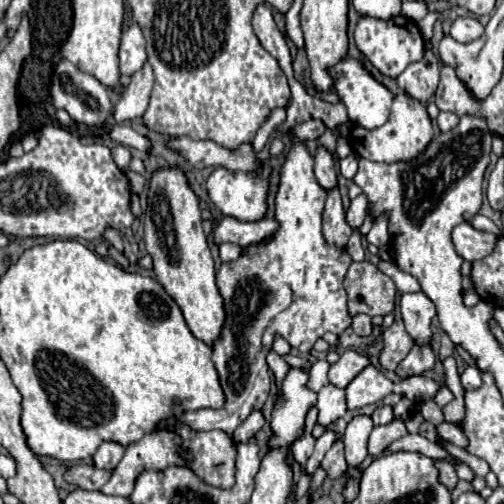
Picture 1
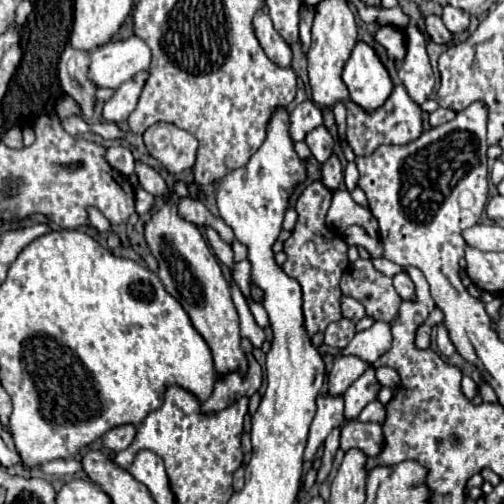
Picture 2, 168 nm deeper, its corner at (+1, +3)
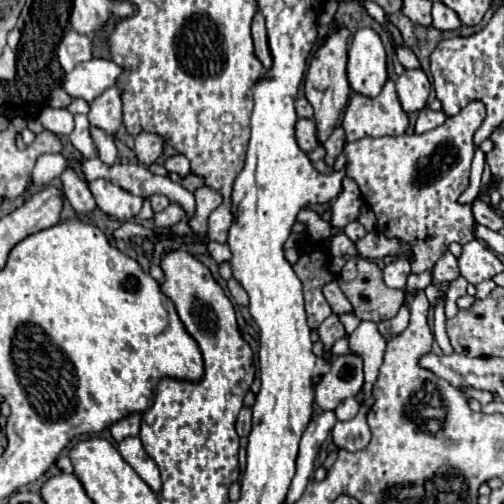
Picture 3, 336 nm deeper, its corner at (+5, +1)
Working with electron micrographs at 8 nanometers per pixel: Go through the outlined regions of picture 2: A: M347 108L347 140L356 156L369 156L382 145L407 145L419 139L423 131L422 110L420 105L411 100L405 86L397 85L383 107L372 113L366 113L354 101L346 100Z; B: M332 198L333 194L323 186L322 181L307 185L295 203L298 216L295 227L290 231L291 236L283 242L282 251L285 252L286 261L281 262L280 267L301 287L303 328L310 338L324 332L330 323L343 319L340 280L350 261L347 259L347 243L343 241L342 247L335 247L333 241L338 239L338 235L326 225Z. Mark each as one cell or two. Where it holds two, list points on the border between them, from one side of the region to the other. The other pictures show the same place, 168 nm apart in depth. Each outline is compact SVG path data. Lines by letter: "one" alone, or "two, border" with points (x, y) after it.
A: one
B: one

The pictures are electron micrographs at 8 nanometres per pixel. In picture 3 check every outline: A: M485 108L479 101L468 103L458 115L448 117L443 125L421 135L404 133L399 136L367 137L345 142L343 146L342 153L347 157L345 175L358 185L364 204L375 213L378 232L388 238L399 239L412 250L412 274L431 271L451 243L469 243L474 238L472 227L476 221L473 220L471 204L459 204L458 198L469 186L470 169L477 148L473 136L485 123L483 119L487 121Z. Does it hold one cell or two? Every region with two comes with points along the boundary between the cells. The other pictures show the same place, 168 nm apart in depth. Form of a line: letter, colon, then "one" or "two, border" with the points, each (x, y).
A: one

